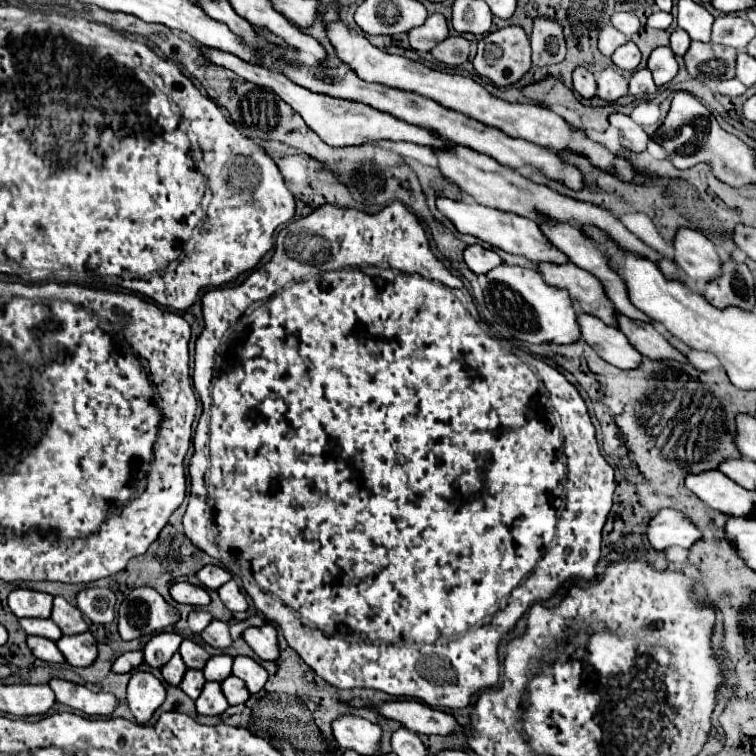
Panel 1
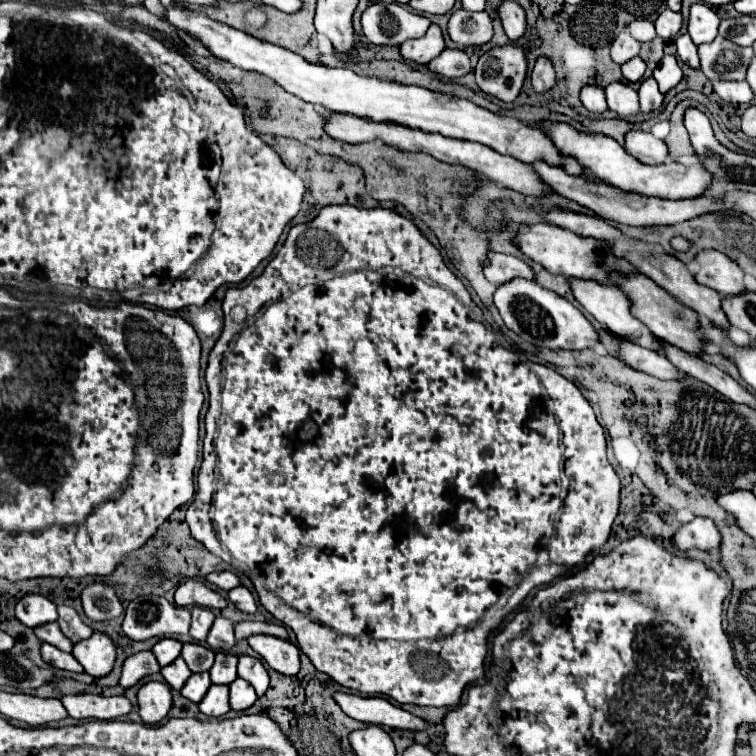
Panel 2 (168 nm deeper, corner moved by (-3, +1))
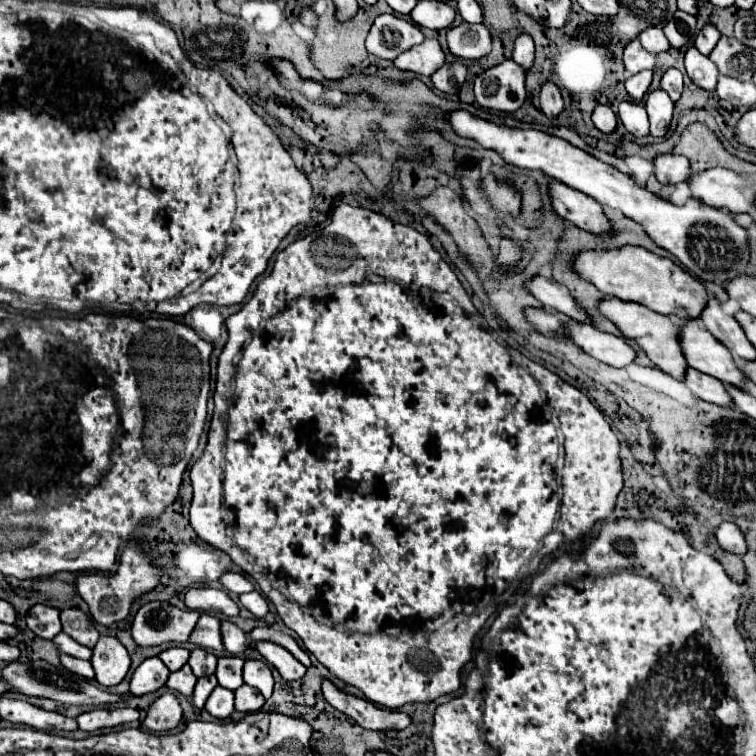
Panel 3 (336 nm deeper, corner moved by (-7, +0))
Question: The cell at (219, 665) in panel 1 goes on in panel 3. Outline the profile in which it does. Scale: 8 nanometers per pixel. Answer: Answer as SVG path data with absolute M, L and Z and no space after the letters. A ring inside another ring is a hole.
M220 656L218 658L218 668L216 668L218 684L228 688L228 690L240 688L244 684L242 664L244 664L244 660L238 658L238 656Z

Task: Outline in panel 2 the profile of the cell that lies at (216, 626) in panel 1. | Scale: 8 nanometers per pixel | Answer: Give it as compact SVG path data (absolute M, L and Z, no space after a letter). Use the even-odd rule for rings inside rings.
M218 615L214 619L214 625L210 629L210 635L206 639L208 647L212 647L214 651L228 651L234 647L236 639L234 639L234 623L222 615Z

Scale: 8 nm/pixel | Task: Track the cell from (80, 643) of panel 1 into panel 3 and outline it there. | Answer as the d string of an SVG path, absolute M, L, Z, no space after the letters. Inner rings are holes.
M100 636L92 650L90 662L94 666L98 684L102 686L120 684L130 668L130 656L126 648L112 636Z

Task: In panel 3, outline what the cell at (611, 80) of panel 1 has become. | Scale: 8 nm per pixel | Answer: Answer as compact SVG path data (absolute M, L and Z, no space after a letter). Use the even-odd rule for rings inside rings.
M620 102L618 106L618 118L626 126L628 132L634 136L646 136L648 134L648 114L640 102Z

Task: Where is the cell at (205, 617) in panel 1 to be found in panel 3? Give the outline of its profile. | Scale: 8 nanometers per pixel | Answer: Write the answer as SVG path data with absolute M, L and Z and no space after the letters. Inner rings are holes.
M200 614L200 620L196 624L194 634L190 636L190 642L214 652L222 652L222 638L220 638L220 620L212 614Z

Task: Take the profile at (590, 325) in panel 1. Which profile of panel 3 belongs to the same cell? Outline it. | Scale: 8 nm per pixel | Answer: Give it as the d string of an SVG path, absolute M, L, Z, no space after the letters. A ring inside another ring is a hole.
M688 368L684 378L682 378L682 384L702 400L708 400L708 402L718 404L718 406L732 406L732 400L726 394L724 384L708 374L702 374L700 370Z

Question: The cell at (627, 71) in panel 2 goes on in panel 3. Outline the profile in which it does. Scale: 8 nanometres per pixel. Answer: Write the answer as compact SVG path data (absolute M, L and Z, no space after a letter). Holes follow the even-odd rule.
M642 70L626 80L626 90L634 100L642 100L650 82L652 82L652 70Z

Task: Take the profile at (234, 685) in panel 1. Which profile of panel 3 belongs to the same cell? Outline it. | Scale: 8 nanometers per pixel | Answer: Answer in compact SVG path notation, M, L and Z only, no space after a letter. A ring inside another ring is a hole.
M242 684L234 694L236 694L236 710L238 712L258 712L264 704L264 696L248 684Z

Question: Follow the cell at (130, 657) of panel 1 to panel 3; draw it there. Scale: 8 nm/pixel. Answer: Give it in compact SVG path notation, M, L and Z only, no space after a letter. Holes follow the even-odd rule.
M152 656L148 660L144 660L132 674L132 680L130 680L130 694L132 696L142 696L142 694L148 694L148 692L154 692L158 690L160 686L166 684L166 678L168 678L170 670L166 668L166 664Z

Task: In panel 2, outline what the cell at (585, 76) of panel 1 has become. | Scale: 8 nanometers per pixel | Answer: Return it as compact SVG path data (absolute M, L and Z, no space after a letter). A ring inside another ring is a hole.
M588 85L582 89L580 93L582 105L590 111L590 113L604 113L608 109L606 105L606 97L604 97L604 89L596 87L596 85Z

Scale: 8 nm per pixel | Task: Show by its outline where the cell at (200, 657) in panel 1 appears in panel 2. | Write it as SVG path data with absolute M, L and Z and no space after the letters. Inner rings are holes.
M186 643L182 647L182 659L186 661L192 673L204 673L210 671L214 663L214 651L200 643Z

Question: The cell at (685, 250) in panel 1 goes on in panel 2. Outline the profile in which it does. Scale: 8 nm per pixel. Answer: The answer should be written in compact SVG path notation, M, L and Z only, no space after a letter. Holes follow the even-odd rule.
M714 249L700 251L696 255L696 261L700 265L696 281L700 285L706 285L706 287L718 291L722 297L740 295L746 291L744 271L724 253L718 253Z

